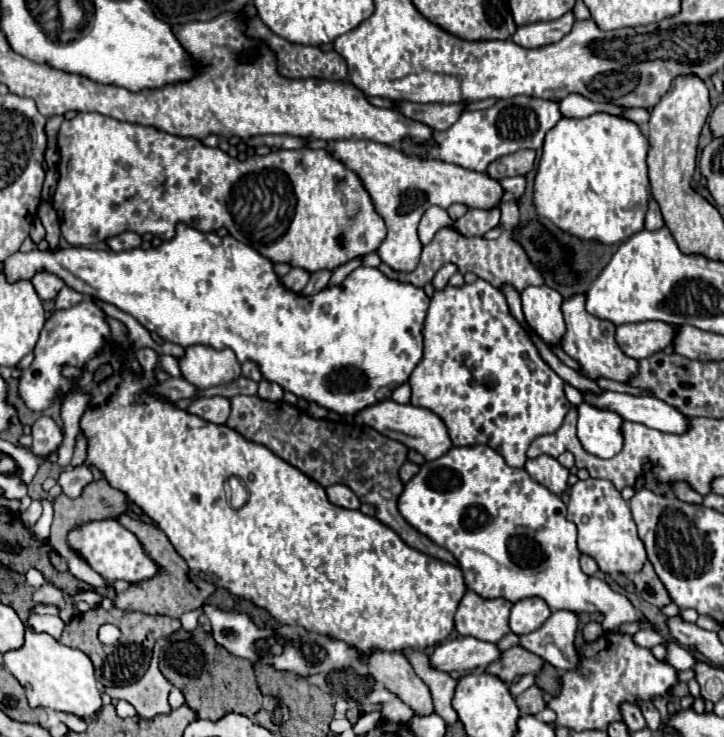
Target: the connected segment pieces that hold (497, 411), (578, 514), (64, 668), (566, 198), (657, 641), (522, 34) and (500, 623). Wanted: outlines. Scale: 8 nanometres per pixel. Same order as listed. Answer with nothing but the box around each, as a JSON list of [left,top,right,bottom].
[[408,279,572,467],[568,479,646,575],[4,631,102,719],[534,113,648,245],[633,629,666,648],[512,11,574,49],[454,591,512,643]]

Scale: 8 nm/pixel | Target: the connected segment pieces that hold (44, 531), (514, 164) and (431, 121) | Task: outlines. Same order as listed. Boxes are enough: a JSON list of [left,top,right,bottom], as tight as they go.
[[30,497,52,541],[486,149,536,179],[396,101,466,131]]

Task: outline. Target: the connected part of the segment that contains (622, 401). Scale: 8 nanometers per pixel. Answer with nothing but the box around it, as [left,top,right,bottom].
[582,391,688,433]

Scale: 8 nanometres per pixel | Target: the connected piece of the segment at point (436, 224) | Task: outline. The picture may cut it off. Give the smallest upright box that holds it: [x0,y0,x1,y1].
[418,207,452,245]

